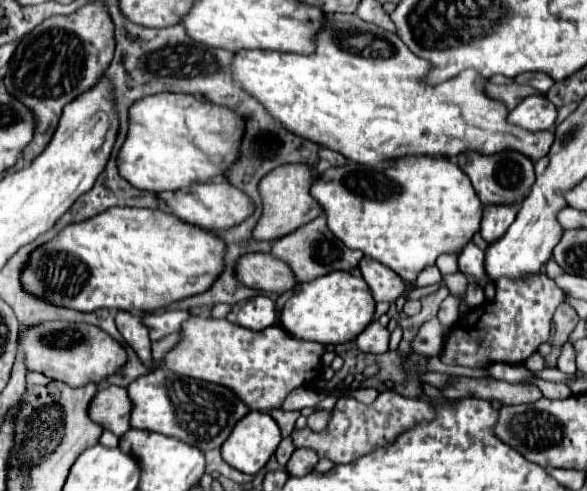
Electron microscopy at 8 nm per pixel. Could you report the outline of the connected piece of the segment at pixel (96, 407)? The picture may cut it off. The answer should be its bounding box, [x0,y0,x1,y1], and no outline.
[89,386,131,438]

